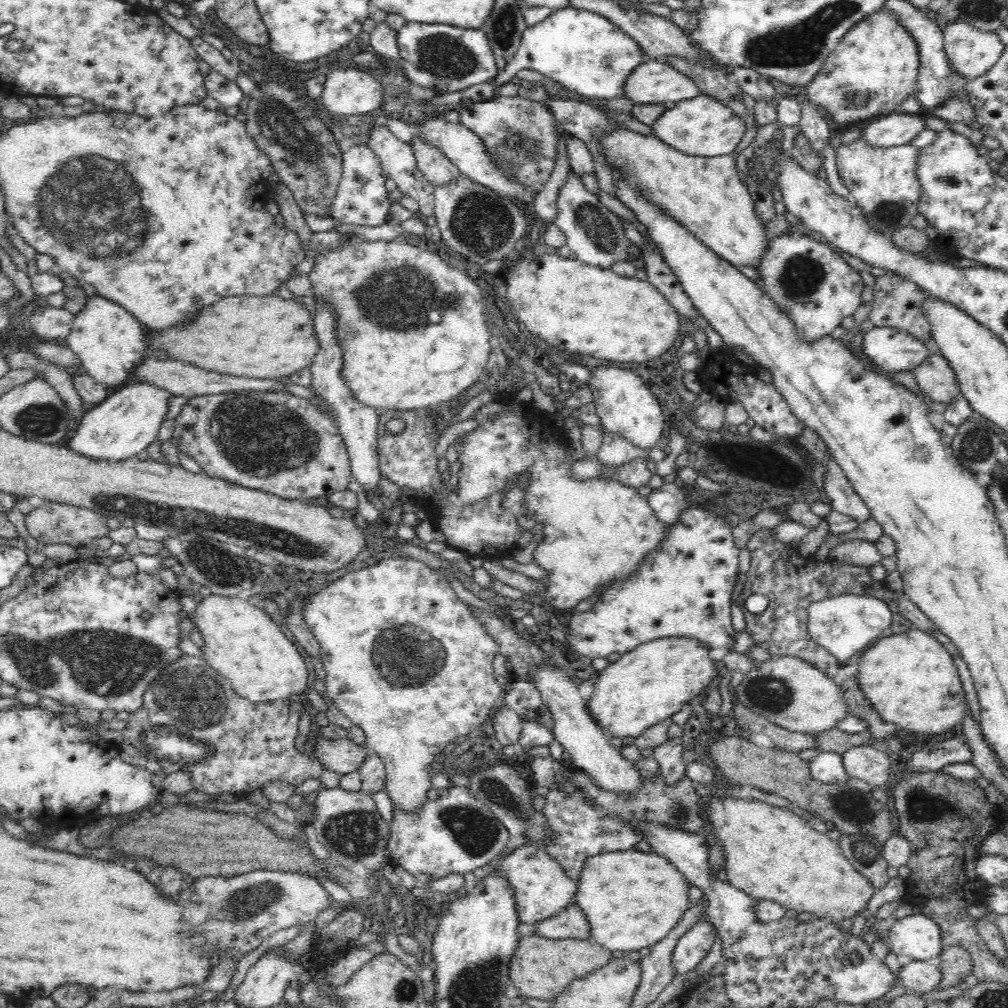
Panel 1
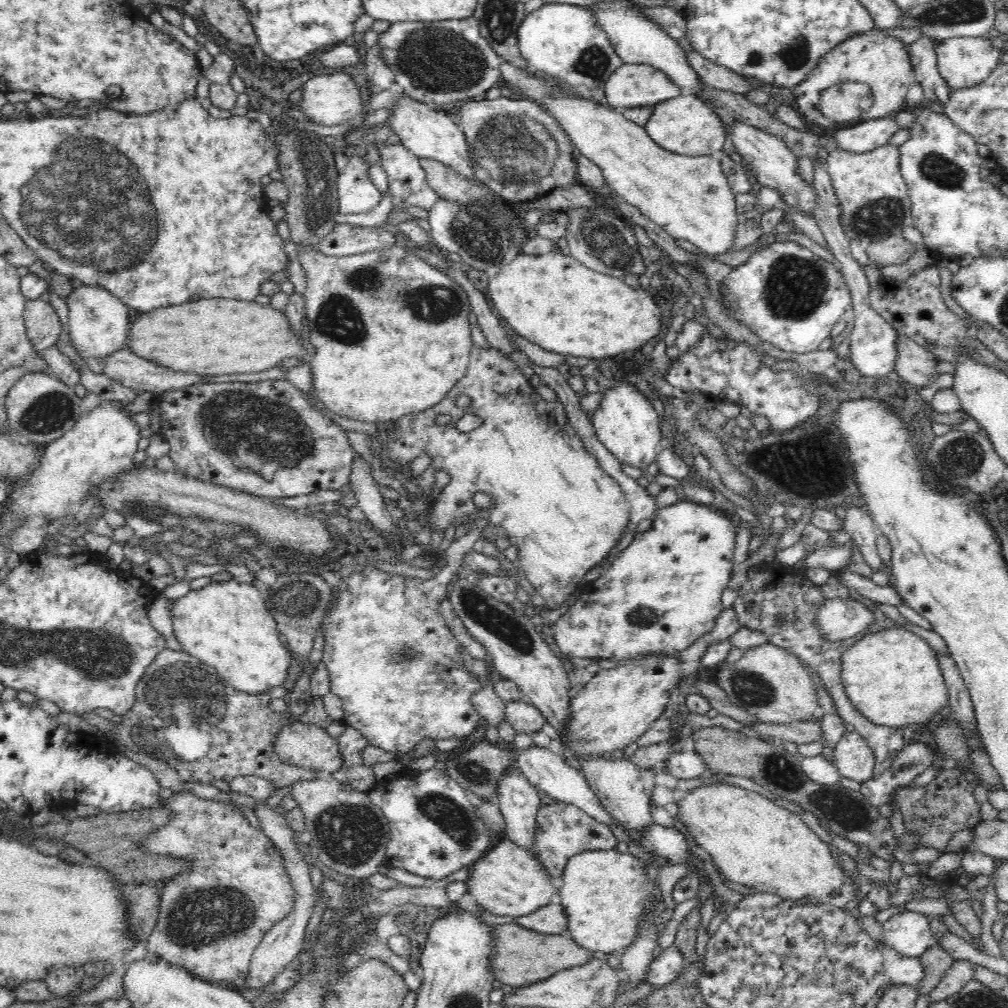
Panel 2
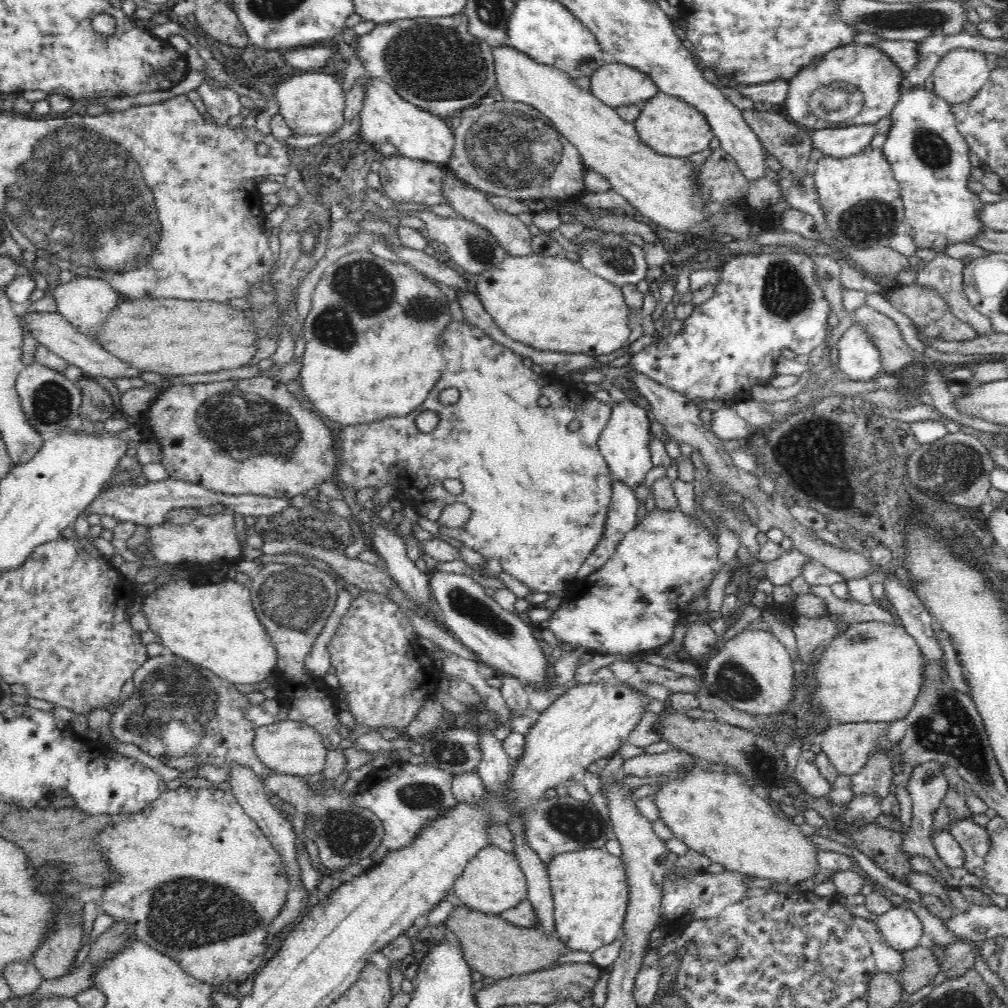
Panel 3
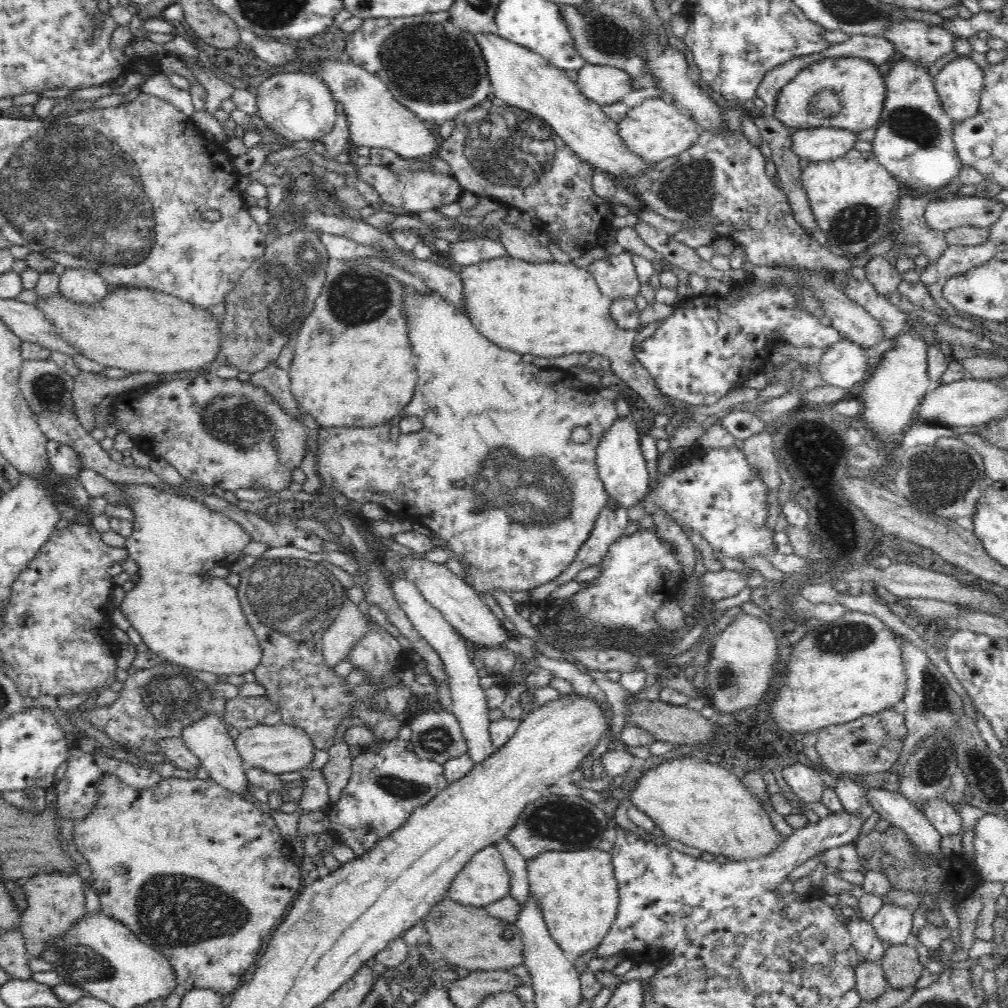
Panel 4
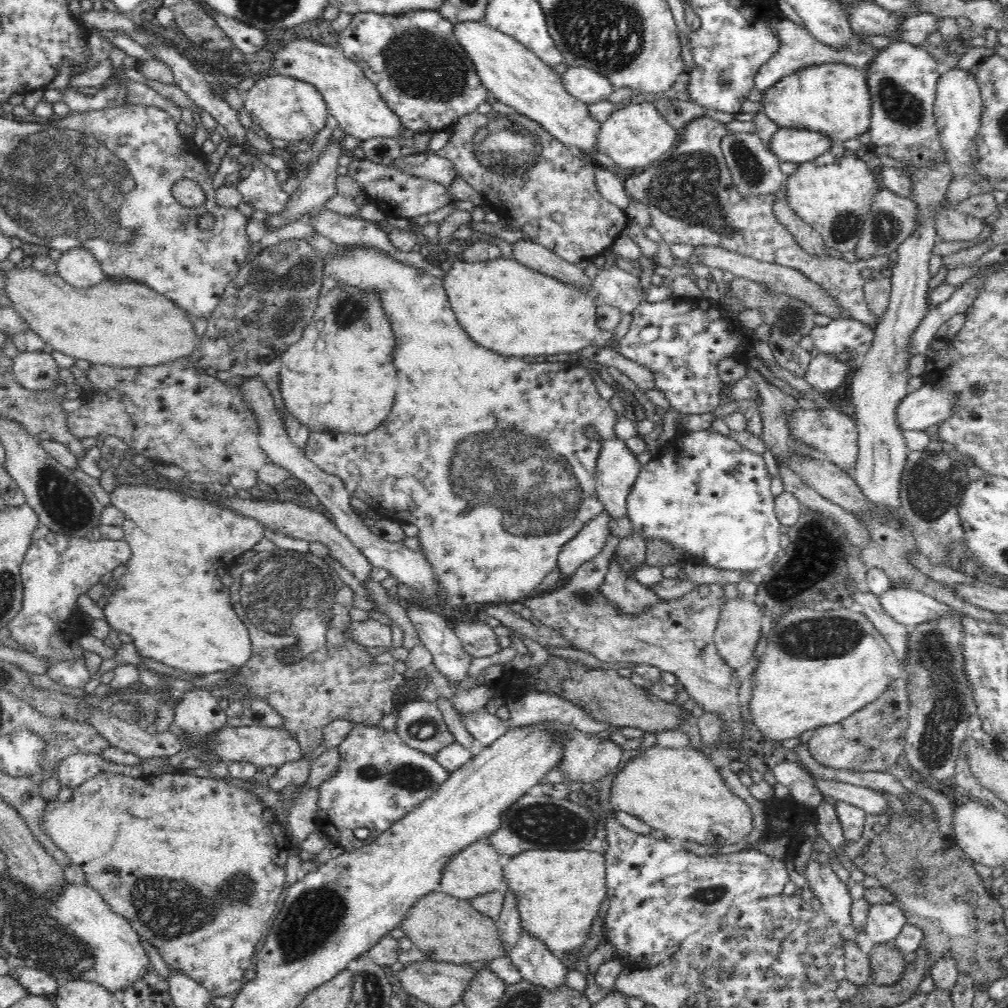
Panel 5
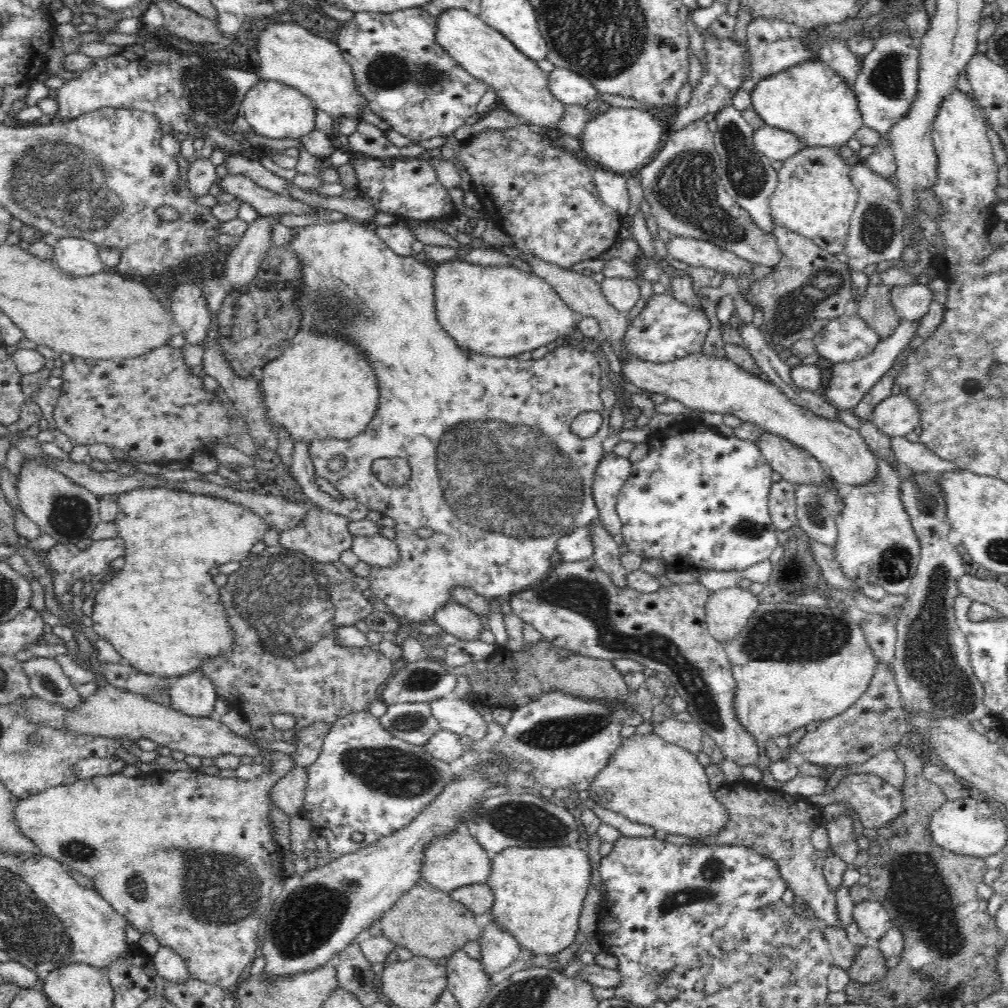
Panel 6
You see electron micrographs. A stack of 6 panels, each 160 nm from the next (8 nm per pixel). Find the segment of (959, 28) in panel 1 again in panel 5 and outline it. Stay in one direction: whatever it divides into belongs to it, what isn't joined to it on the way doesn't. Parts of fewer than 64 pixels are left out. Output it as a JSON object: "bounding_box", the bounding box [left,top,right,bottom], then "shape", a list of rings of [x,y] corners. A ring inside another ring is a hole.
{"bounding_box":[935,69,984,202],"shape":[[[944,69],[941,70],[937,91],[935,94],[935,128],[938,129],[942,150],[953,172],[951,183],[945,192],[945,199],[957,202],[966,200],[983,192],[978,187],[976,180],[980,179],[980,173],[974,169],[974,150],[976,150],[976,136],[980,130],[980,120],[984,111],[984,102],[980,94],[976,77],[969,70]]]}

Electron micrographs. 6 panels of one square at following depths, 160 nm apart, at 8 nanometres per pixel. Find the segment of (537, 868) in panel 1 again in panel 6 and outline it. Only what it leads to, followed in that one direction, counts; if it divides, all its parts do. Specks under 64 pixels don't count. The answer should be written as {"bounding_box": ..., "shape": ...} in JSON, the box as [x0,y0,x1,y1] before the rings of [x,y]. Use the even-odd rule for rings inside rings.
{"bounding_box":[421,824,492,893],"shape":[[[460,824],[456,832],[444,838],[432,839],[432,844],[426,848],[422,862],[421,878],[432,886],[449,893],[461,886],[486,883],[492,873],[492,860],[486,855],[484,848],[470,835],[468,827]]]}

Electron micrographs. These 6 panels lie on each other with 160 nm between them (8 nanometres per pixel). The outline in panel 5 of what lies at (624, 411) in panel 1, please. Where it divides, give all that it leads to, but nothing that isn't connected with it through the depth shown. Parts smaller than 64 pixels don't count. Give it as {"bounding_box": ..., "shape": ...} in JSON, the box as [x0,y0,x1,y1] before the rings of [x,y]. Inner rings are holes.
{"bounding_box":[595,438,641,518],"shape":[[[618,438],[603,443],[595,472],[597,497],[611,518],[627,516],[626,501],[641,465]]]}

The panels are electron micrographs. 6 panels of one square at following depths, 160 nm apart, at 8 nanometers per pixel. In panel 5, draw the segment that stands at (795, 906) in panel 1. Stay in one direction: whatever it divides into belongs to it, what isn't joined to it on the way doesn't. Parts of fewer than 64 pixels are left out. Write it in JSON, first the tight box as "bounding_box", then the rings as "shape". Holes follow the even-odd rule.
{"bounding_box":[609,744,753,849],"shape":[[[655,744],[629,759],[612,782],[609,809],[632,814],[652,829],[662,831],[666,838],[678,837],[682,841],[714,846],[716,849],[740,842],[753,829],[752,812],[744,800],[727,788],[718,767],[706,755],[690,747],[675,749]]]}

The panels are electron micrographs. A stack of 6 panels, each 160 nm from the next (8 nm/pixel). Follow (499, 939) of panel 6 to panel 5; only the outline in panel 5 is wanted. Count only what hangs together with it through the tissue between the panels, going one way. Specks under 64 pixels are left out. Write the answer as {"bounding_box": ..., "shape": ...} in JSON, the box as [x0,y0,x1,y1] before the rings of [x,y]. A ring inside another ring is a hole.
{"bounding_box":[495,888,523,953],"shape":[[[509,888],[503,890],[505,892],[505,899],[501,910],[502,914],[498,916],[498,920],[495,922],[498,931],[500,931],[501,944],[503,944],[505,952],[509,953],[516,946],[516,942],[520,940],[523,931],[520,925],[517,898]]]}

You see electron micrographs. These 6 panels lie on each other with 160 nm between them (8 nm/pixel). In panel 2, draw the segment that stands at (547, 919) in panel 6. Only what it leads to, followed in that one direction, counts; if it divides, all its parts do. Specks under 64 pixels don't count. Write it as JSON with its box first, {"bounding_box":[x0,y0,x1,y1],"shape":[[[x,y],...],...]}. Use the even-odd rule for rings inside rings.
{"bounding_box":[559,849,662,953],"shape":[[[616,849],[604,851],[586,851],[569,858],[564,872],[559,878],[561,907],[566,912],[568,931],[578,946],[593,952],[614,953],[622,951],[638,936],[641,920],[646,920],[648,905],[662,901],[657,877],[648,874],[644,863],[632,854],[621,854]]]}

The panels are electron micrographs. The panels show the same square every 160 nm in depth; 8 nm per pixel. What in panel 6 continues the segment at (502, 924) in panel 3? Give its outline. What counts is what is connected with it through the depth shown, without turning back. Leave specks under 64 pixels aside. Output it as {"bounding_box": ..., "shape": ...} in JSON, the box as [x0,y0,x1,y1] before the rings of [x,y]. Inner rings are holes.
{"bounding_box":[378,879,484,960],"shape":[[[424,879],[416,884],[396,901],[386,914],[378,920],[381,936],[391,940],[396,947],[404,947],[419,957],[434,960],[451,957],[465,942],[478,941],[484,934],[484,921],[470,912],[466,906],[456,902],[449,893],[432,886]]]}

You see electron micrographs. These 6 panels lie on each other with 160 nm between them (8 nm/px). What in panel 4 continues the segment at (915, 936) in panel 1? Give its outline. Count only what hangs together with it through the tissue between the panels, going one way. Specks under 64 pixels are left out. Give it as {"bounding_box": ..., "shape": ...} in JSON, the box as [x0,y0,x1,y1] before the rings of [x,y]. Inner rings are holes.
{"bounding_box":[871,904,913,945],"shape":[[[883,904],[871,919],[882,944],[901,945],[910,942],[913,912],[896,904]]]}

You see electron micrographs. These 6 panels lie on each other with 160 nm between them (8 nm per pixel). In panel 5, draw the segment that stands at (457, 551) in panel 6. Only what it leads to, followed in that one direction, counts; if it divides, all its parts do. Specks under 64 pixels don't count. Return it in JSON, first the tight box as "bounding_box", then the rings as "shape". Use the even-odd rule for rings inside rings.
{"bounding_box":[305,245,617,611],"shape":[[[344,245],[344,253],[340,255],[326,255],[323,262],[323,279],[332,278],[336,284],[349,284],[357,286],[360,290],[375,290],[380,297],[382,309],[390,321],[392,333],[396,336],[396,350],[394,350],[394,366],[400,374],[398,394],[394,406],[384,422],[367,434],[341,434],[340,432],[311,432],[305,456],[324,472],[340,478],[351,496],[360,498],[375,510],[380,517],[392,519],[401,523],[415,524],[418,528],[418,540],[421,553],[432,565],[436,581],[440,583],[440,594],[437,597],[426,597],[417,590],[409,588],[406,584],[396,586],[396,596],[400,603],[416,604],[434,609],[434,611],[447,606],[462,608],[467,605],[484,605],[487,602],[499,604],[523,601],[528,596],[535,595],[538,586],[544,577],[557,566],[560,549],[572,540],[593,518],[605,510],[603,502],[597,497],[595,472],[603,443],[615,438],[614,425],[617,416],[608,400],[604,400],[598,392],[593,372],[595,366],[581,359],[568,362],[524,362],[521,357],[506,356],[494,353],[492,350],[482,348],[472,341],[466,331],[460,327],[456,319],[442,279],[430,275],[412,265],[406,265],[394,259],[392,255],[379,251],[372,246]],[[588,427],[596,429],[598,437],[588,438],[584,435]]]}

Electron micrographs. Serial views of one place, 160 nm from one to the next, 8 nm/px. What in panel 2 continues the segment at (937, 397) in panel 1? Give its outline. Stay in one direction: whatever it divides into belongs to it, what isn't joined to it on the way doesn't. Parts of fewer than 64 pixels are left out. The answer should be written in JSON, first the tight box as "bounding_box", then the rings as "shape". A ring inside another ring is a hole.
{"bounding_box":[894,333,938,388],"shape":[[[898,333],[896,351],[898,357],[896,357],[894,371],[905,382],[926,388],[938,377],[934,377],[938,361],[926,348],[916,344],[908,336]]]}

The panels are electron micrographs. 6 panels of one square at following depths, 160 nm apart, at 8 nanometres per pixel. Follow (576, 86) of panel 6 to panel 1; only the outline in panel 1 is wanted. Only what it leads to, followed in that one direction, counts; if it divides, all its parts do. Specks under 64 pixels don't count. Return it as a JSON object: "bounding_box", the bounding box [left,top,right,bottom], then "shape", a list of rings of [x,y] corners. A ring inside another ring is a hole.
{"bounding_box":[624,58,702,104],"shape":[[[648,58],[626,77],[624,98],[634,104],[674,104],[702,95],[699,86],[672,65]]]}

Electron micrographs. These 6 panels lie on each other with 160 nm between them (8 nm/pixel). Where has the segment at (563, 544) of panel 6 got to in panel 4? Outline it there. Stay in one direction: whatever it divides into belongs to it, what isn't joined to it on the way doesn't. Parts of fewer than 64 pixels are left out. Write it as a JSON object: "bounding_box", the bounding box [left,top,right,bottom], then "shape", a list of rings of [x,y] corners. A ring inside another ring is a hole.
{"bounding_box":[529,498,630,603],"shape":[[[609,498],[606,506],[598,515],[588,538],[578,549],[572,564],[552,582],[530,591],[529,603],[544,600],[546,596],[552,595],[568,582],[577,580],[578,574],[583,568],[600,563],[603,556],[606,556],[610,545],[623,536],[624,527],[630,522],[627,509],[618,506],[617,502]]]}

